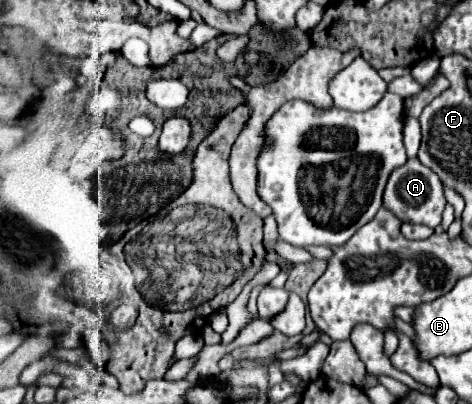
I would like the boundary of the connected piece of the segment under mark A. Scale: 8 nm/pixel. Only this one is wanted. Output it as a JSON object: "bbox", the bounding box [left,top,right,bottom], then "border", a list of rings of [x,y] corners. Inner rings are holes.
{"bbox":[384,158,446,228],"border":[[[410,158],[404,166],[392,172],[384,190],[384,208],[390,210],[398,220],[436,228],[442,222],[444,206],[446,206],[444,186],[440,178],[430,168],[420,164],[418,158]]]}

